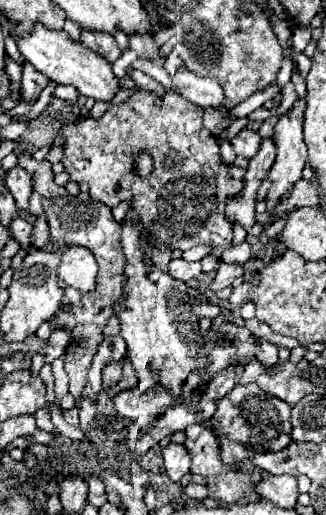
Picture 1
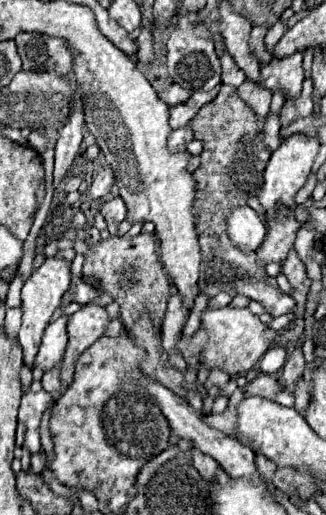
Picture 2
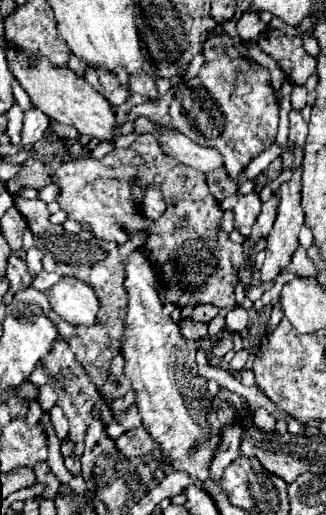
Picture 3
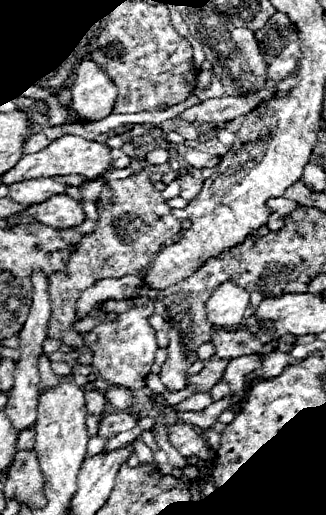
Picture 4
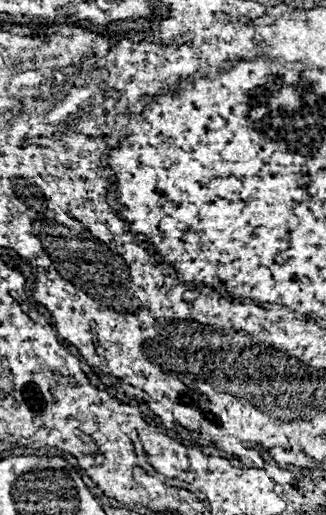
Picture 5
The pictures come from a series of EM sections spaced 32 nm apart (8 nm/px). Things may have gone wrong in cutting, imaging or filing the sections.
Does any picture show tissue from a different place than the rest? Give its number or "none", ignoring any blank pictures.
5

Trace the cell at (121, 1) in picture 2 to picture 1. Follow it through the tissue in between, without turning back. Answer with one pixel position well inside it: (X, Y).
(177, 462)

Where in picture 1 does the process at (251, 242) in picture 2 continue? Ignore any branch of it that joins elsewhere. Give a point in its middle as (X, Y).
(78, 267)

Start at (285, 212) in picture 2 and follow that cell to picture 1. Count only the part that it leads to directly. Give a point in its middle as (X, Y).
(35, 297)

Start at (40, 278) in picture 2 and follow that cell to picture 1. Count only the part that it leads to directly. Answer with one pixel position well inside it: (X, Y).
(289, 168)

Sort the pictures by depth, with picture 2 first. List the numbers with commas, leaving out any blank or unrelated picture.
2, 4, 3, 1

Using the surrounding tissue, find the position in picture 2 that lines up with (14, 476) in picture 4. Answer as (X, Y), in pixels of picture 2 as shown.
(288, 493)

